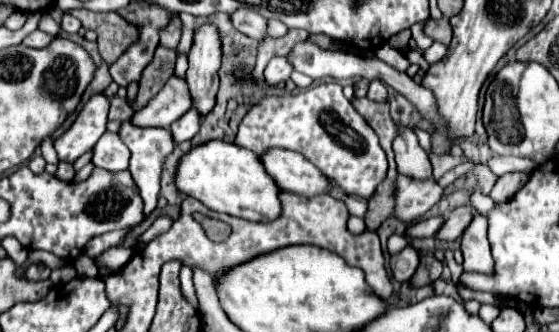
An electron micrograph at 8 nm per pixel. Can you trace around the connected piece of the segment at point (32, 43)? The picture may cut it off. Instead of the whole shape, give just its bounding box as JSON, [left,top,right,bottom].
[22,29,52,49]

